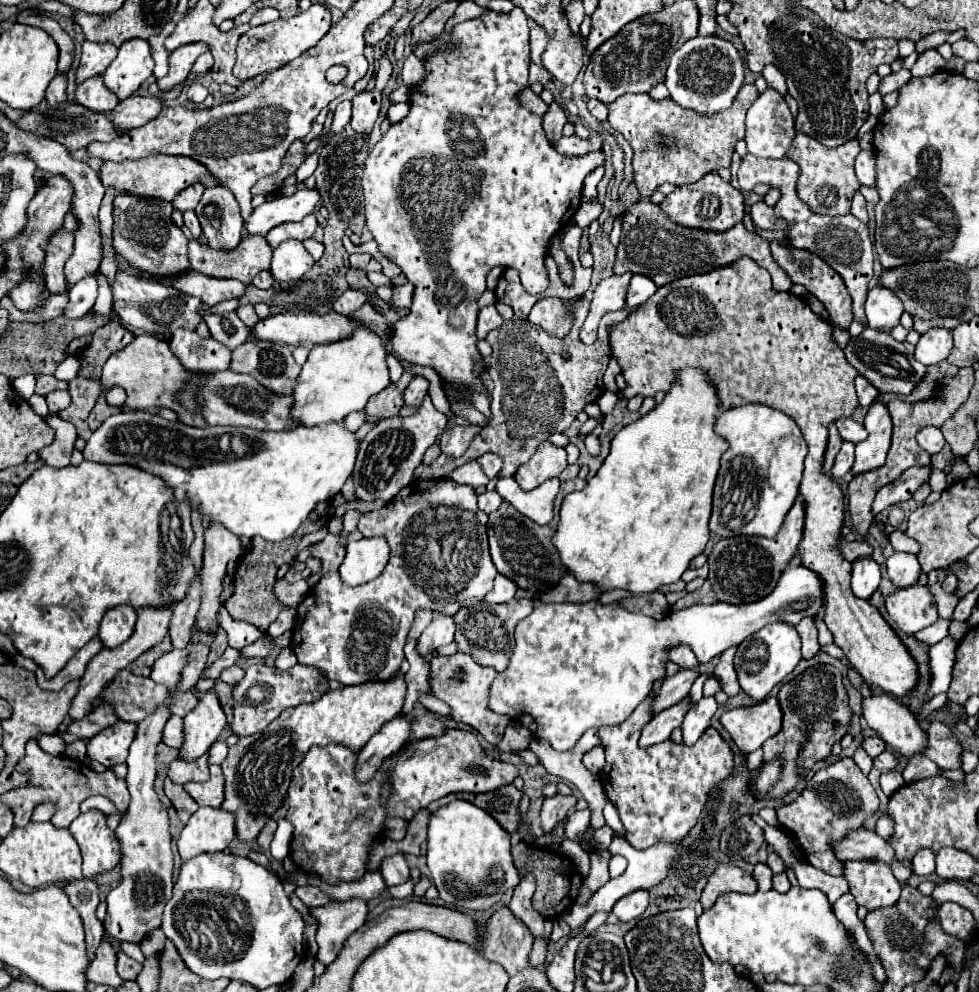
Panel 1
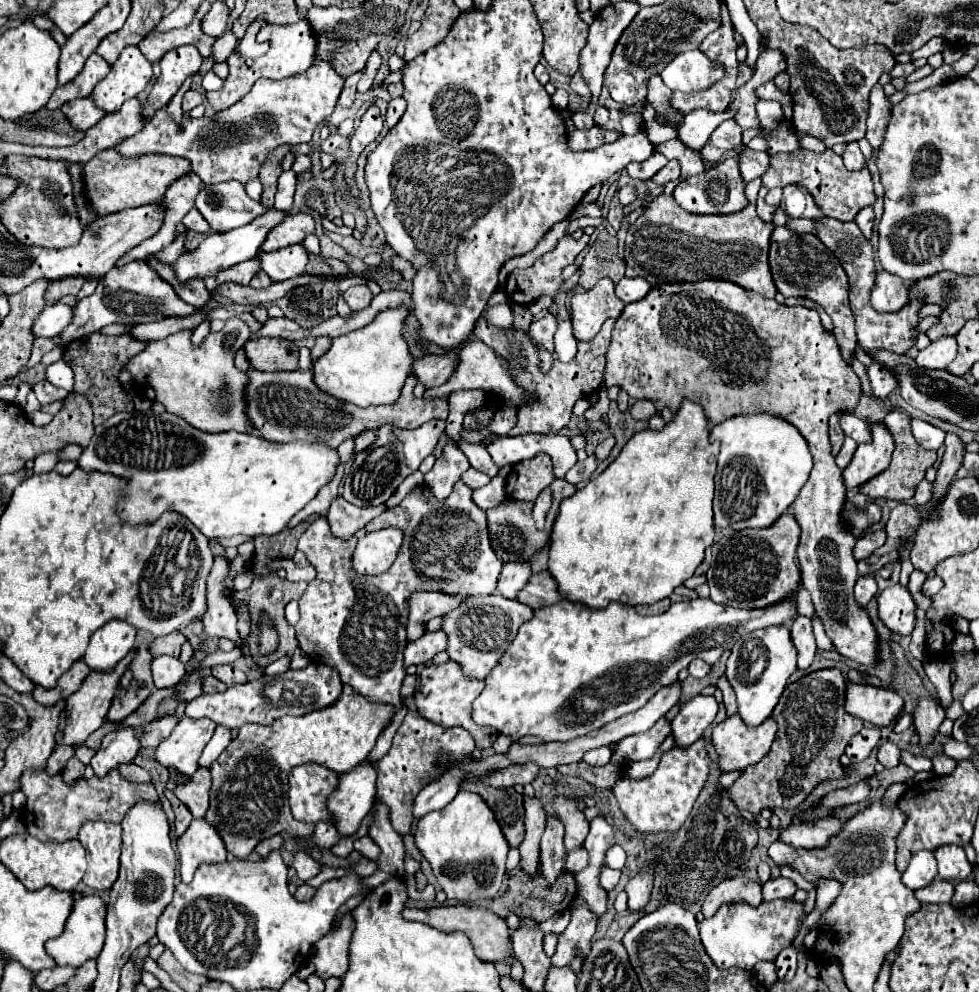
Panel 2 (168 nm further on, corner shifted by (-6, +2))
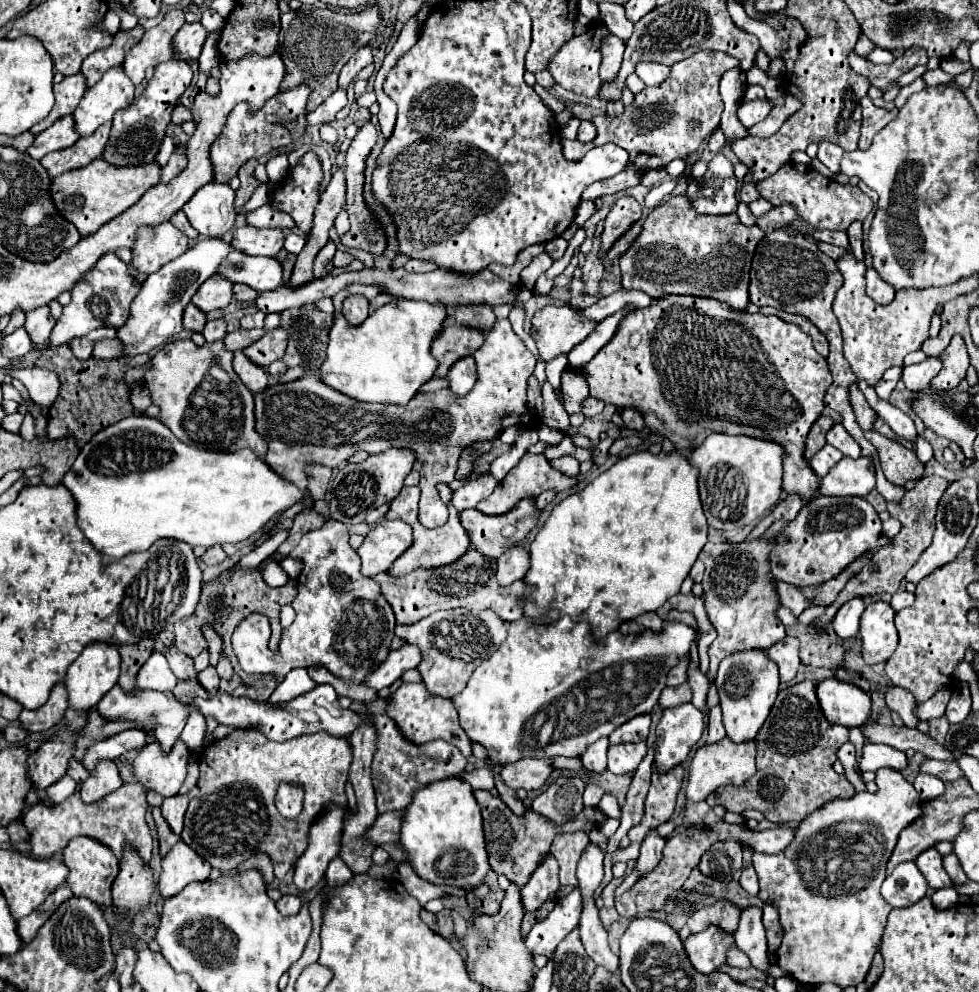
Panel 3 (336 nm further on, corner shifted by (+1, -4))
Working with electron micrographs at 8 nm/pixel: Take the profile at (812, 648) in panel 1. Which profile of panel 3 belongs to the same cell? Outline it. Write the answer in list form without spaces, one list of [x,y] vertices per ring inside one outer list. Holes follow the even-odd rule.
[[[785,636],[781,642],[773,644],[769,650],[765,650],[767,658],[773,660],[779,668],[781,682],[789,682],[795,678],[797,668],[801,664],[799,660],[799,640],[793,636]]]

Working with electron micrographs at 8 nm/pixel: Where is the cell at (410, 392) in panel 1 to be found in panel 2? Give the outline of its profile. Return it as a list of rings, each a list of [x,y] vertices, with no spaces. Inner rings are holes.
[[[446,352],[444,356],[424,356],[414,362],[414,376],[426,388],[442,386],[452,376],[454,364],[452,352]]]

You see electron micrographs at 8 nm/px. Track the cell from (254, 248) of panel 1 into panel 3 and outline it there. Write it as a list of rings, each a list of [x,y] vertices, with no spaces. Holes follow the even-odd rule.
[[[209,278],[205,280],[197,294],[193,296],[193,304],[201,310],[201,312],[211,312],[211,310],[217,310],[217,308],[225,308],[233,298],[233,284],[231,282],[225,282],[223,278]]]

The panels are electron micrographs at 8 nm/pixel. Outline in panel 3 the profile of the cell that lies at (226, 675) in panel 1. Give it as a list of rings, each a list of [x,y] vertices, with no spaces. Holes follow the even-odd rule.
[[[205,668],[203,672],[199,672],[197,674],[197,680],[199,680],[199,684],[207,690],[207,692],[213,692],[213,690],[217,690],[217,686],[219,686],[219,676],[217,676],[217,672],[215,672],[215,668]]]

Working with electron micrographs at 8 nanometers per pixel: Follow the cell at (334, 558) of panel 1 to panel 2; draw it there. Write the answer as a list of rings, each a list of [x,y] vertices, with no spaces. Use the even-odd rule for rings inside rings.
[[[338,496],[328,512],[328,522],[332,528],[332,534],[340,540],[348,540],[354,536],[356,530],[364,528],[374,516],[382,514],[386,506],[368,506],[368,508],[358,508],[346,502],[342,496]]]

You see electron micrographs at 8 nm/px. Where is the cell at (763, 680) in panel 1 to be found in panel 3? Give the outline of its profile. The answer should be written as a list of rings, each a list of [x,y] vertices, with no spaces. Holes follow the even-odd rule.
[[[747,650],[731,654],[729,658],[721,660],[719,672],[715,678],[715,684],[719,688],[721,698],[721,710],[723,710],[723,726],[727,732],[727,738],[731,742],[749,742],[757,736],[759,728],[767,720],[771,706],[777,698],[779,690],[779,674],[777,666],[765,658],[765,652],[761,650]]]

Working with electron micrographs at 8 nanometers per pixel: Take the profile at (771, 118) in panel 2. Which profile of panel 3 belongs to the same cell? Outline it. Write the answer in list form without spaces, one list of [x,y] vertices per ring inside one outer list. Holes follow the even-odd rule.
[[[763,98],[763,100],[749,100],[749,102],[741,102],[737,108],[737,118],[741,120],[743,126],[753,126],[761,120],[767,118],[767,114],[771,112],[773,104]]]

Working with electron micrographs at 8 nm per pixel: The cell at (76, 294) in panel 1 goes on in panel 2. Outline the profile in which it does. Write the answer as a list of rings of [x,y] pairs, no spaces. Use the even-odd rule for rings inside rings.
[[[54,304],[54,306],[46,306],[44,312],[36,318],[34,324],[34,332],[36,336],[58,336],[72,320],[74,320],[74,310],[76,306],[68,306],[68,304]]]

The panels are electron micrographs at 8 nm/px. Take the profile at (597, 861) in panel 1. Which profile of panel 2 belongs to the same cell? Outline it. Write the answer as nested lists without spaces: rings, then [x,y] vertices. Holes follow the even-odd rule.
[[[586,902],[570,910],[570,924],[558,938],[558,948],[552,956],[552,966],[572,966],[574,972],[580,972],[580,964],[584,956],[588,956],[588,948],[592,944],[592,936],[596,932],[596,914],[590,910]]]

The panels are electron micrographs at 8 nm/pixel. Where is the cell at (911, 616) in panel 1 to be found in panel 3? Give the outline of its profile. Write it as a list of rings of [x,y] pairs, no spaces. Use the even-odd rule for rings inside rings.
[[[873,602],[865,608],[861,616],[861,654],[863,660],[873,666],[887,662],[897,648],[897,630],[895,630],[895,612],[887,602]]]

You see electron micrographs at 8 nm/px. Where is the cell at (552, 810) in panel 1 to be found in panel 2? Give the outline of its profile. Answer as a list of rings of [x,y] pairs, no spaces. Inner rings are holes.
[[[548,816],[546,830],[540,840],[540,864],[548,884],[552,884],[564,870],[564,856],[564,824],[558,820],[558,816]]]

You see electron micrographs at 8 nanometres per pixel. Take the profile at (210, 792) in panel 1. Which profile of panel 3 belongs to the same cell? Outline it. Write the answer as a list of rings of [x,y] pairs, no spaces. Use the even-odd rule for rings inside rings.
[[[193,788],[191,792],[187,794],[177,794],[173,798],[165,798],[163,804],[161,804],[161,814],[165,818],[165,822],[169,824],[169,828],[175,832],[175,834],[181,834],[181,826],[183,826],[183,816],[185,816],[185,810],[187,810],[187,804],[189,800],[197,794],[197,788]]]

